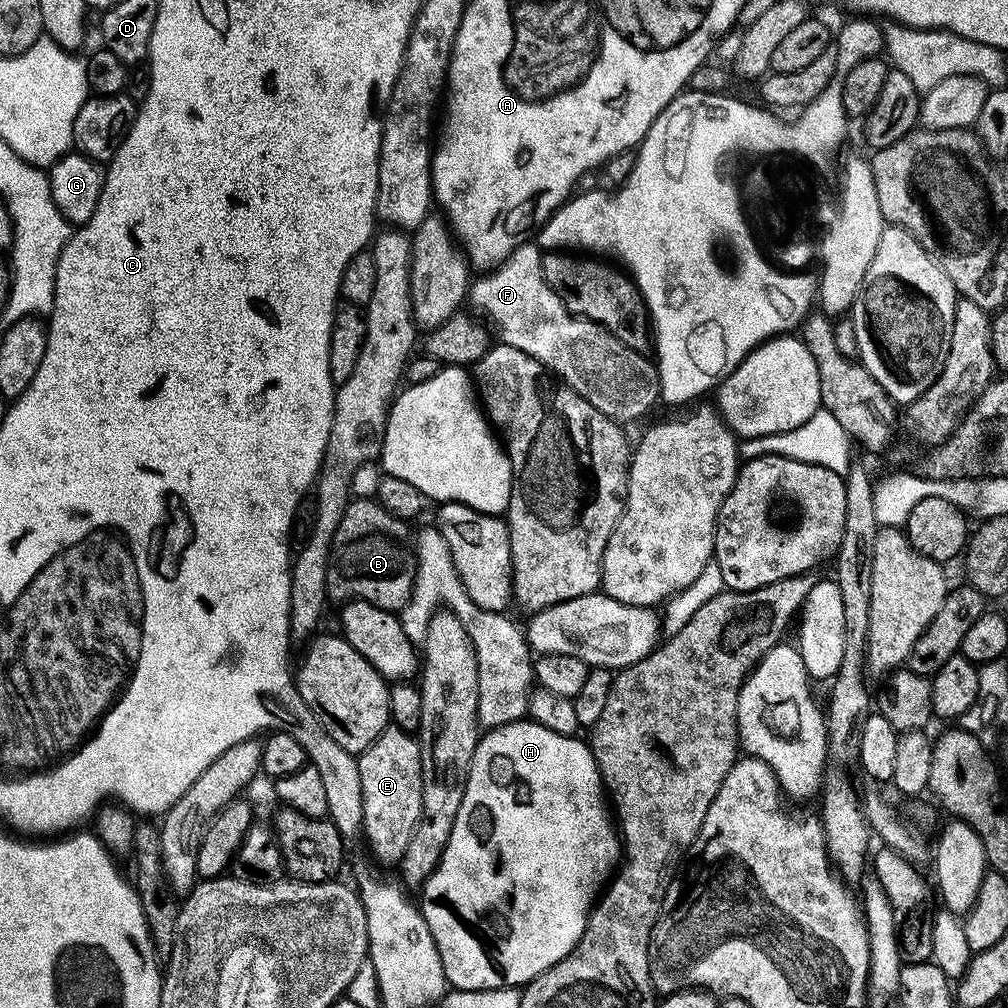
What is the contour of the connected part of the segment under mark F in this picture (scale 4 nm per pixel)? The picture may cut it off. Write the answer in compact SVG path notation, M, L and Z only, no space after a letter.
M539 243L520 244L501 264L477 275L480 277L471 281L467 303L473 304L478 311L485 312L496 323L496 332L500 335L499 343L514 346L522 350L522 354L543 364L553 377L559 378L579 396L589 400L602 414L617 422L636 420L639 416L646 415L660 400L660 376L656 373L655 363L649 357L647 360L644 352L636 352L623 344L617 336L610 334L600 324L568 312L558 294L550 290L542 274L541 255Z

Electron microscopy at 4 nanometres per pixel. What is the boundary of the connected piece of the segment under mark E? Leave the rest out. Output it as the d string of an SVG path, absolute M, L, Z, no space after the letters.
M400 727L385 728L365 752L359 753L358 770L362 774L363 839L368 839L368 848L381 865L399 865L422 810L419 739Z

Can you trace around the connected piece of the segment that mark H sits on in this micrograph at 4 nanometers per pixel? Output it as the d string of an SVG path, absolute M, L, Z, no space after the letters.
M531 718L516 720L512 724L502 725L501 728L485 731L476 743L466 782L466 794L462 794L462 806L458 806L458 818L454 818L454 830L450 830L436 869L428 875L427 882L422 885L421 892L424 893L421 894L420 900L418 896L420 913L424 915L426 926L438 946L444 976L449 985L461 992L485 992L495 988L519 989L562 958L566 958L566 954L570 954L570 950L574 950L574 946L582 938L588 916L603 885L609 881L619 865L621 856L622 840L608 805L606 789L596 759L585 741L583 743L579 737L548 730L546 726L534 723Z

